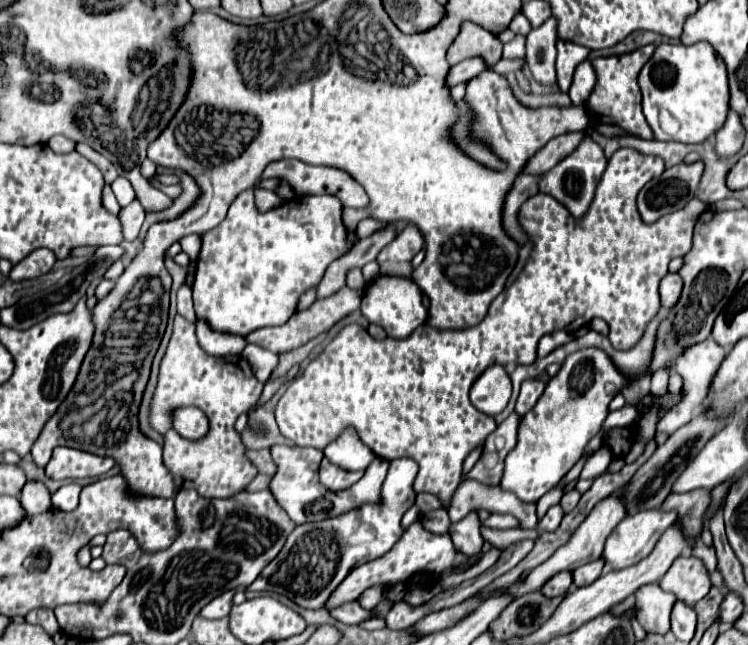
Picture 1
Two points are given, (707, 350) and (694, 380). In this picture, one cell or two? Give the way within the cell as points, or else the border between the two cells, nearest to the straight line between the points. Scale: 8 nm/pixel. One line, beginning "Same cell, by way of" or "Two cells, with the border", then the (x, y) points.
Same cell, by way of (701, 365)

